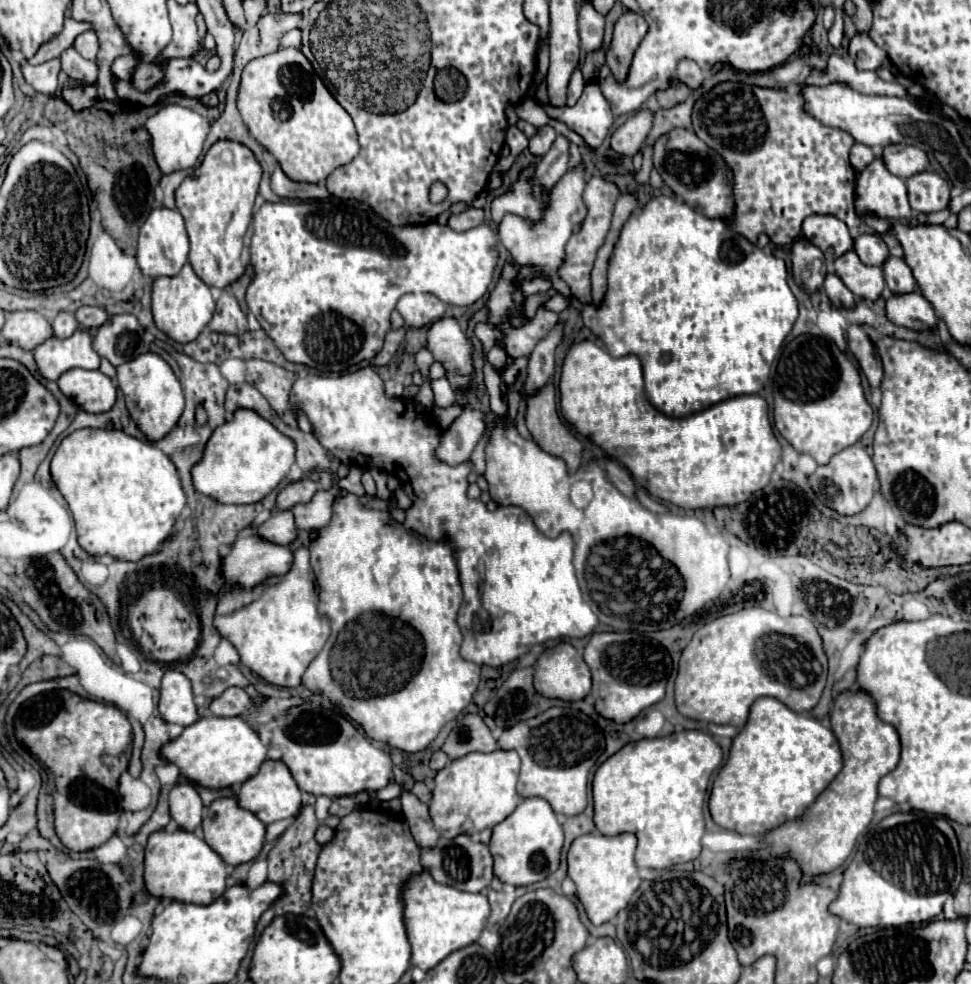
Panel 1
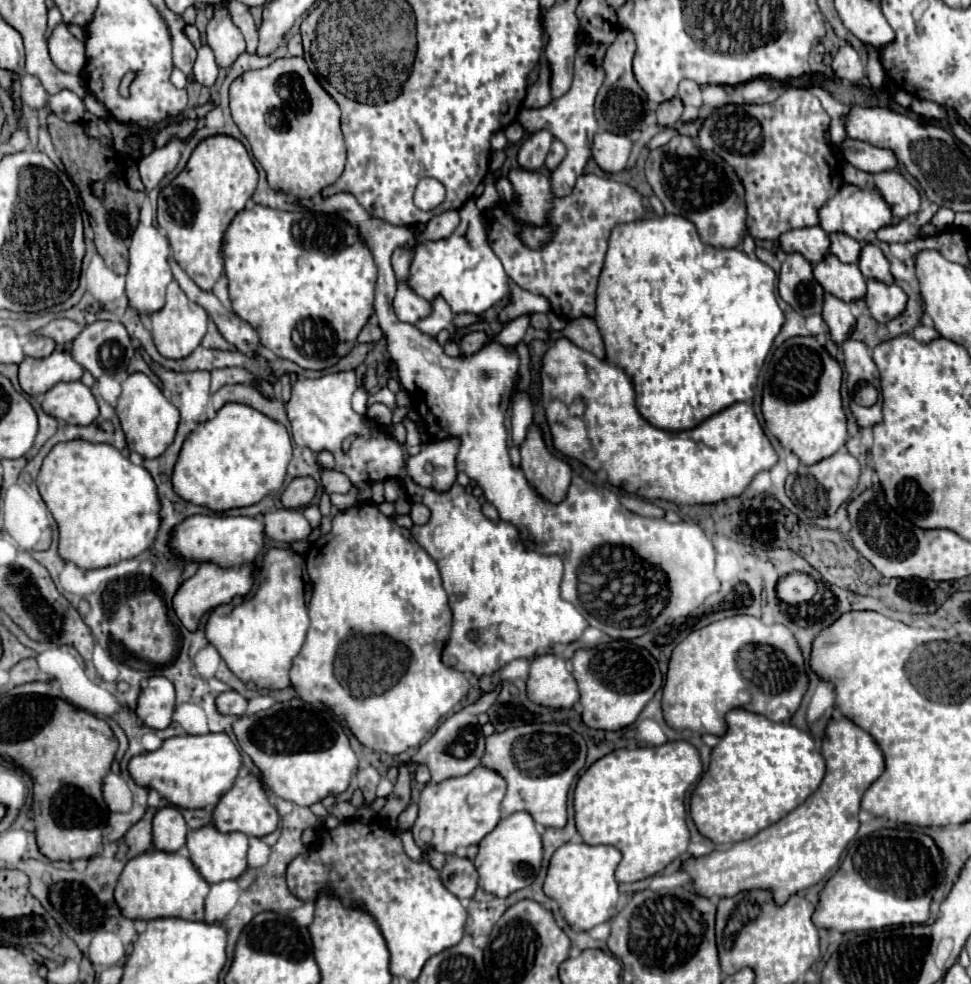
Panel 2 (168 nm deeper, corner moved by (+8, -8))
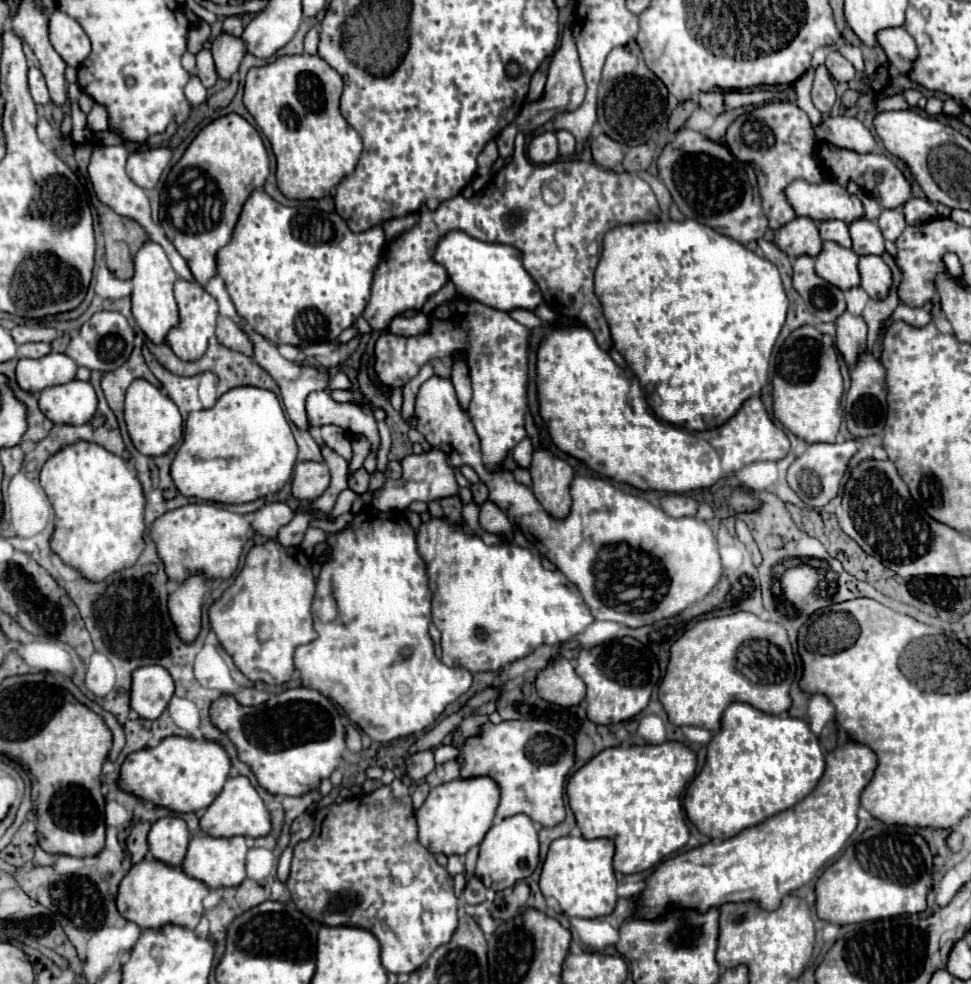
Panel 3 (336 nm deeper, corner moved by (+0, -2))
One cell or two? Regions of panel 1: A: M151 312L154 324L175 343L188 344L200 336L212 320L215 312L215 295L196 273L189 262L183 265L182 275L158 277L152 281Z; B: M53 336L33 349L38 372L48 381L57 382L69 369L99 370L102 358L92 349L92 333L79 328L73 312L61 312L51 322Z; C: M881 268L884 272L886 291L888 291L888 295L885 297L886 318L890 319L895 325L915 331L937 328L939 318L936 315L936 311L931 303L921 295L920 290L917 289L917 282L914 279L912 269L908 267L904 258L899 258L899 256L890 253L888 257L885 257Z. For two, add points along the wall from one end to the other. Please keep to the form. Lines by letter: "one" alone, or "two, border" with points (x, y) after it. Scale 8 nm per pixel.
A: one
B: two, border (79, 329), (65, 338), (53, 336)
C: two, border (916, 287), (909, 292), (888, 293)

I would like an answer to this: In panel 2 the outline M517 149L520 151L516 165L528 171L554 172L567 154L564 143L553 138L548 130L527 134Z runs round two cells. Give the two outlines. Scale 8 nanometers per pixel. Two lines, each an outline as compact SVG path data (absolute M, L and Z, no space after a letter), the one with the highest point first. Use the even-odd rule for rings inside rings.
M548 130L536 131L527 134L521 144L517 145L518 163L516 165L523 170L544 171L544 163L551 148L553 136Z
M553 138L551 143L550 151L547 154L545 163L544 163L544 171L551 173L556 170L558 165L562 163L564 156L567 154L567 149L562 141L559 141L556 138Z

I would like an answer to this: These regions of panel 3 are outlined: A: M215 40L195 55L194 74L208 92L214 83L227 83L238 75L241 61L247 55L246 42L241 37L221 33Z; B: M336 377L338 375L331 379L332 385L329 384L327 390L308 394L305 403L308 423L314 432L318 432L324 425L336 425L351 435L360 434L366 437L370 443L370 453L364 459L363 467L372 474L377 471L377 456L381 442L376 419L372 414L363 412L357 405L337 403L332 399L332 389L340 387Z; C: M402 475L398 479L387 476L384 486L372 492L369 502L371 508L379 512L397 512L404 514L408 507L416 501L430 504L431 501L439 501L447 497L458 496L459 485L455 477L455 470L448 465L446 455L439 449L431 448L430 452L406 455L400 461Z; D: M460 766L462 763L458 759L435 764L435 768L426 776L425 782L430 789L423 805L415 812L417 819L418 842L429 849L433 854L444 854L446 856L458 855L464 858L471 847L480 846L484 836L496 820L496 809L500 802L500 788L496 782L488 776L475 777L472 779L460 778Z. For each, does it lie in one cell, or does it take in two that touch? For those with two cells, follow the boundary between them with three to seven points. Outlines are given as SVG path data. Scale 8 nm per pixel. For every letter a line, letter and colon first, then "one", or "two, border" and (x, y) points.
A: two, border (209, 46), (215, 73), (220, 81)
B: one
C: one
D: two, border (459, 778), (444, 782), (430, 788)

